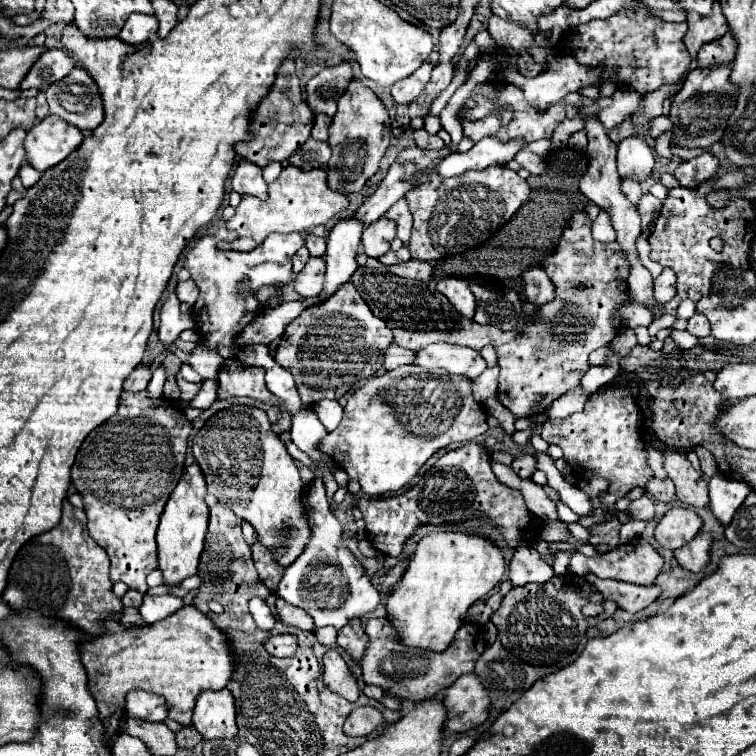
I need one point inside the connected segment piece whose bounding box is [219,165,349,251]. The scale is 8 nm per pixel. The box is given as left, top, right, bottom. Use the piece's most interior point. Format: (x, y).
(298, 199)

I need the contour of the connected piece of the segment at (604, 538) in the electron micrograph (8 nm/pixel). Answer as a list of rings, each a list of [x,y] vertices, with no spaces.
[[[607,519],[603,525],[595,525],[591,529],[591,545],[599,551],[599,553],[607,553],[613,551],[617,547],[621,547],[621,539],[619,539],[619,529],[621,523],[617,519]]]

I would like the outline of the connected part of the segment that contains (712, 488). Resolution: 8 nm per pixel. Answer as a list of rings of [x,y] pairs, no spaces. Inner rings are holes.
[[[715,475],[709,481],[709,497],[711,497],[709,507],[723,525],[729,525],[735,511],[741,507],[741,503],[749,493],[751,493],[751,487],[747,483]]]

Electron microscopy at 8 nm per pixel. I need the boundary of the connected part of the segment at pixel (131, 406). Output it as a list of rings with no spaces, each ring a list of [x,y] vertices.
[[[147,391],[121,393],[119,411],[95,427],[83,441],[75,465],[71,469],[73,485],[85,501],[87,531],[95,543],[99,543],[111,559],[111,581],[123,581],[129,589],[147,593],[147,575],[157,569],[157,543],[155,531],[163,507],[173,493],[173,487],[183,475],[187,439],[191,435],[191,421],[185,417],[183,407],[177,411],[177,403],[167,397],[151,397]]]

